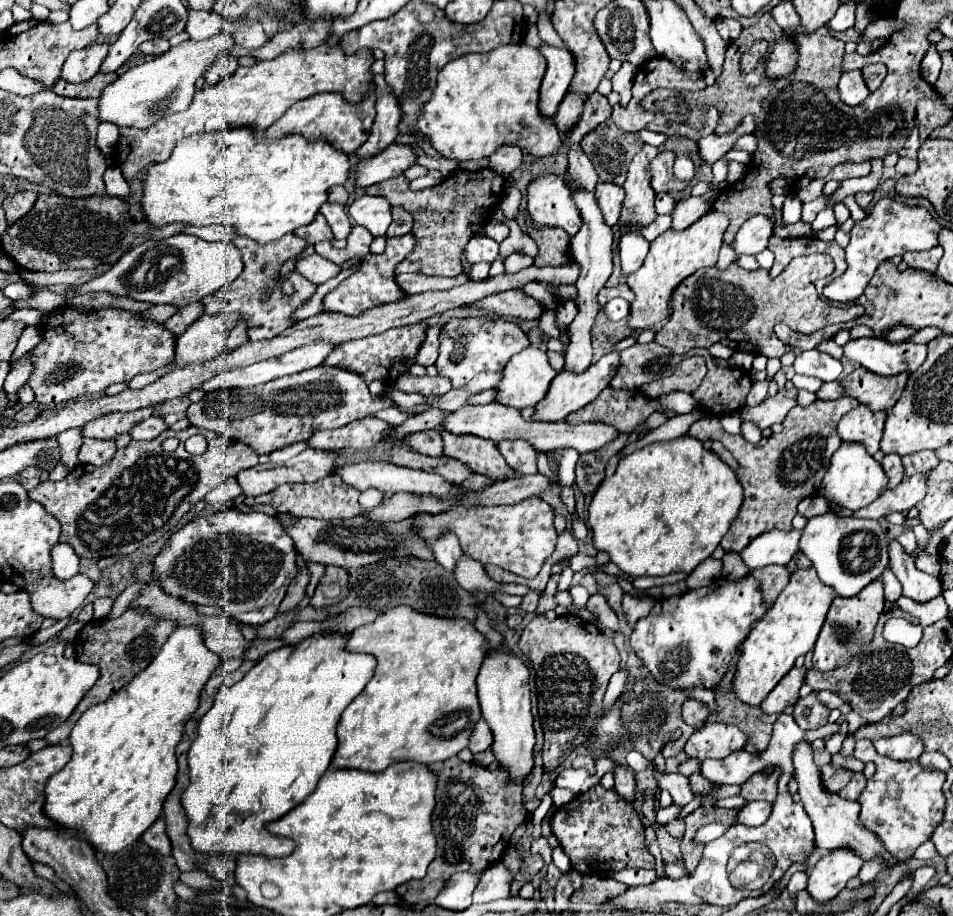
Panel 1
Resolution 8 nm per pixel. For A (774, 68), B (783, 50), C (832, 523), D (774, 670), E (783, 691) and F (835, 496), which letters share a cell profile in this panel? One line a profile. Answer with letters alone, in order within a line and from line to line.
A B
C
D
E
F

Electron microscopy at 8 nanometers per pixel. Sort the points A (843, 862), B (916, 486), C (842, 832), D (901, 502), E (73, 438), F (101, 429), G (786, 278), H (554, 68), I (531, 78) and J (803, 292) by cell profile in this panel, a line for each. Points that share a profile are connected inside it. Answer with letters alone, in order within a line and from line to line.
A
B D
C
E
F
G J
H
I

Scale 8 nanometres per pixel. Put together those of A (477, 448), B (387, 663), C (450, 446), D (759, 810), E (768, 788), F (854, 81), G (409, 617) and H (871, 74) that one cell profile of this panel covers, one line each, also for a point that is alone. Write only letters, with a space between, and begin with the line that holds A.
A C
B G
D
E
F
H

